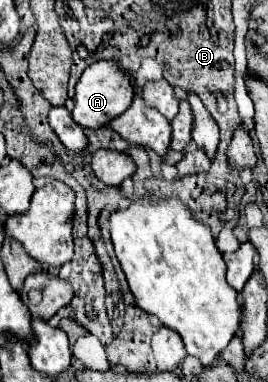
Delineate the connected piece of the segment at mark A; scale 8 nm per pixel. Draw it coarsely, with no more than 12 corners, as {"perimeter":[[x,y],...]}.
{"perimeter":[[115,61],[89,65],[75,85],[73,121],[99,129],[135,91]]}

